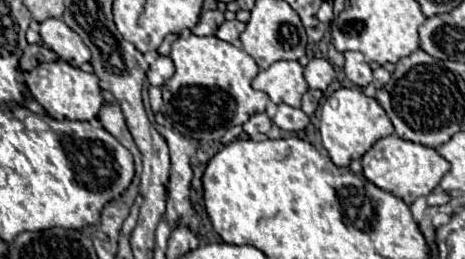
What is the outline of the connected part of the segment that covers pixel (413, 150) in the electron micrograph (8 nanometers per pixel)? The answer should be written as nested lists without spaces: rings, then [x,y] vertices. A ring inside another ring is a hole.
[[[389,135],[379,139],[361,159],[363,175],[375,183],[379,189],[389,191],[401,197],[407,205],[411,205],[417,197],[427,197],[449,171],[449,161],[445,161],[433,147],[405,141],[397,135]]]

